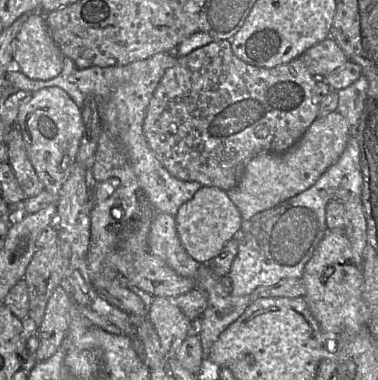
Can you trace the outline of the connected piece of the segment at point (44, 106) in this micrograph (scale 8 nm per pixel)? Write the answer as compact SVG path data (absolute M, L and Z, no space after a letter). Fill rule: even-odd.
M49 87L30 93L21 103L16 120L27 155L42 181L45 190L59 195L70 166L77 161L81 140L85 133L82 111L60 88Z

